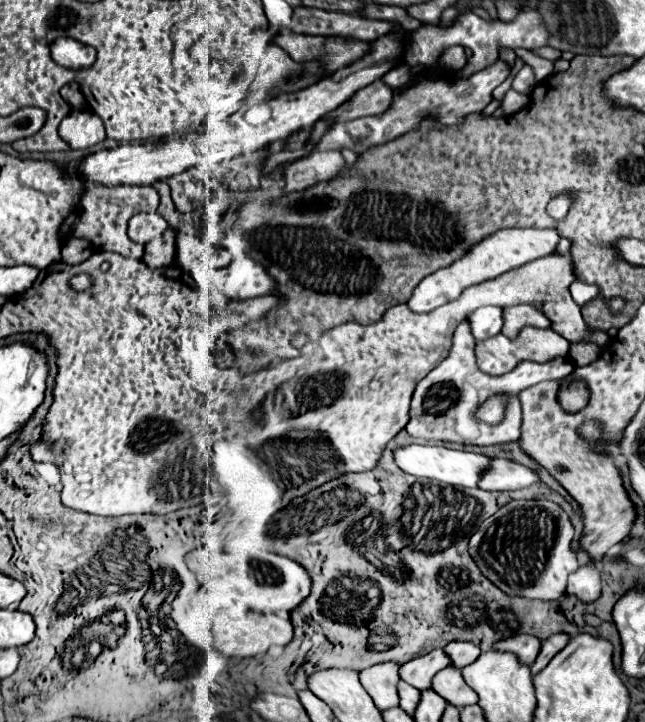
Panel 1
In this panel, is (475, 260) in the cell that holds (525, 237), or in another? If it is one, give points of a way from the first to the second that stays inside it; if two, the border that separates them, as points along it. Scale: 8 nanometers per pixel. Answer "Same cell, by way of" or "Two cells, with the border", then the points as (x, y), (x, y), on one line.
Same cell, by way of (507, 244)

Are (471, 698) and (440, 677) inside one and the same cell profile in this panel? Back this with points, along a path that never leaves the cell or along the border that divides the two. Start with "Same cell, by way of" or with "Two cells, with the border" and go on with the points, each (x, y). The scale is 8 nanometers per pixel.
Same cell, by way of (443, 683)

